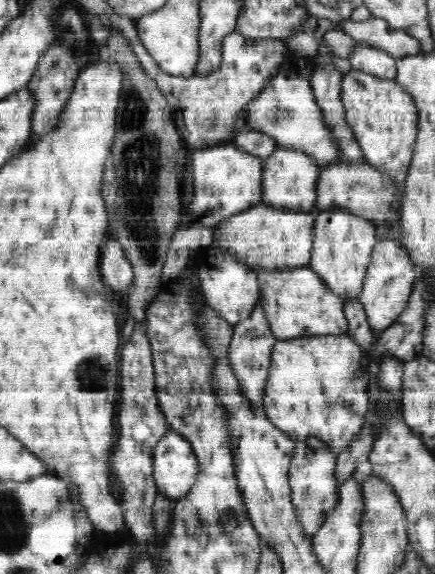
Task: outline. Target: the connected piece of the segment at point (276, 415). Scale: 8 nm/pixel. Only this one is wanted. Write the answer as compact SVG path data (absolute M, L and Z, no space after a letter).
M347 334L276 340L261 403L266 416L293 442L303 442L308 437L317 437L326 443L326 447L333 454L341 454L358 436L370 406L369 375L360 369L362 357L359 344Z

